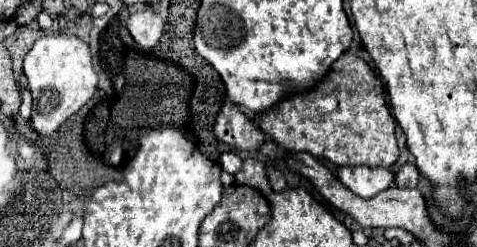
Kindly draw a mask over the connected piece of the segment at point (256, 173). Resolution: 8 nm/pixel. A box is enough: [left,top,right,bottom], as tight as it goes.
[235,160,273,196]

